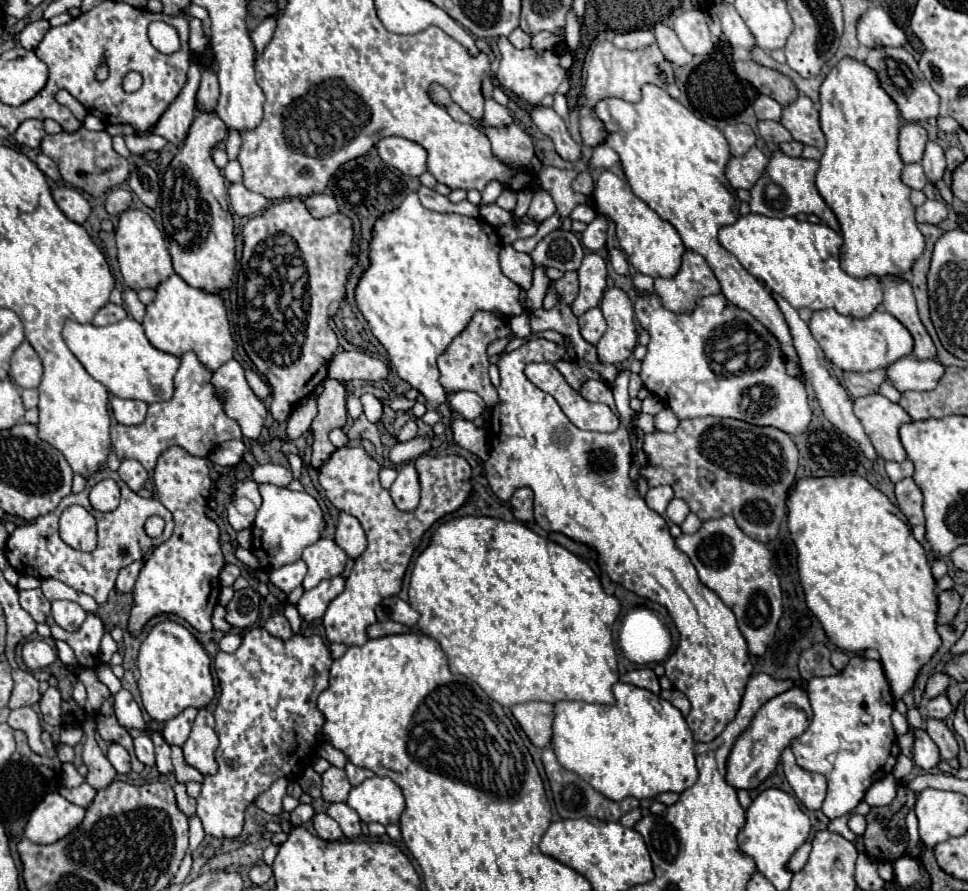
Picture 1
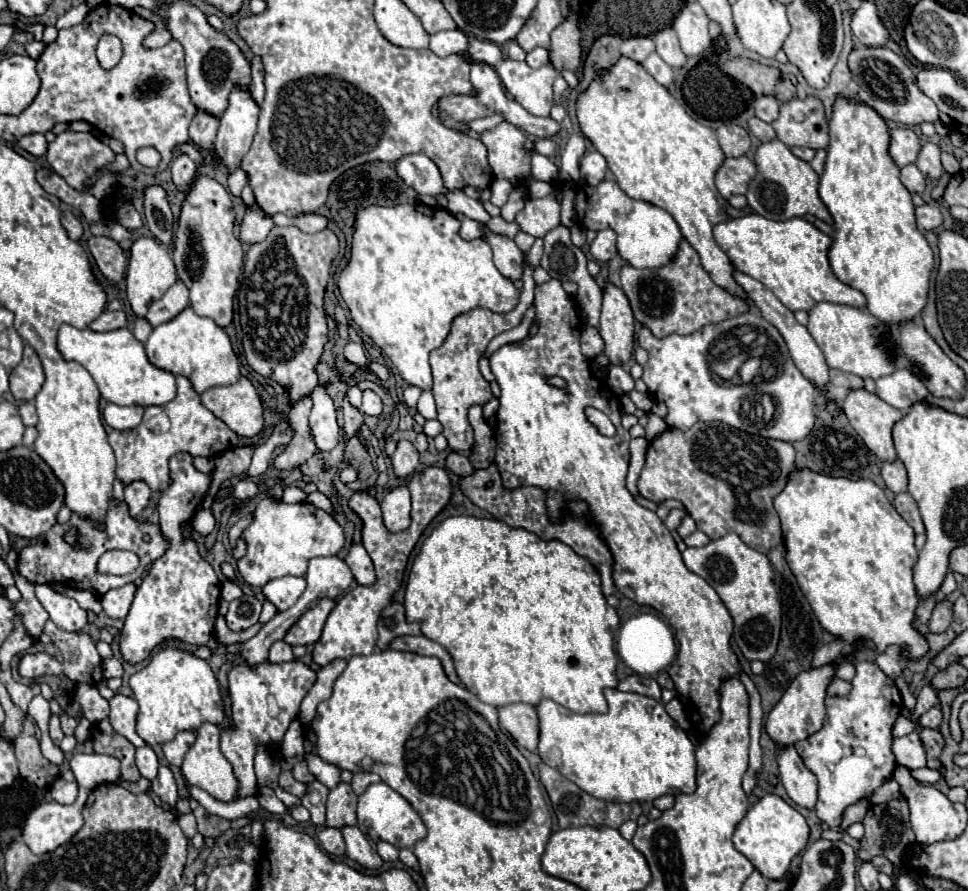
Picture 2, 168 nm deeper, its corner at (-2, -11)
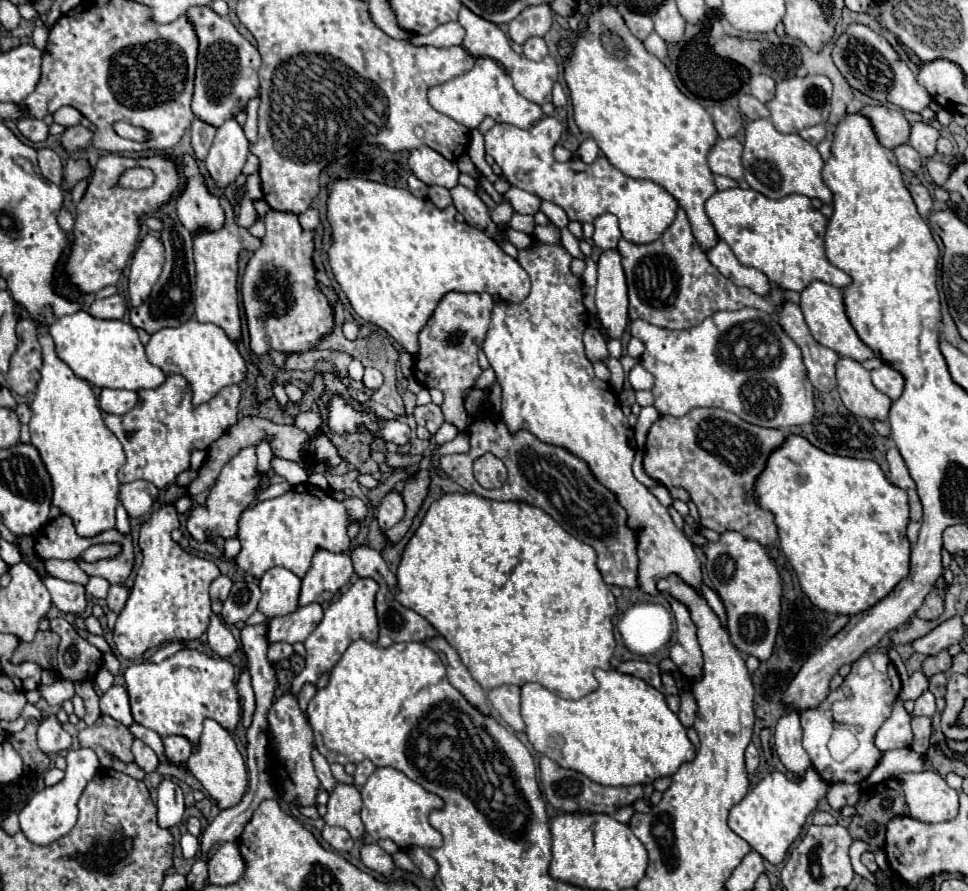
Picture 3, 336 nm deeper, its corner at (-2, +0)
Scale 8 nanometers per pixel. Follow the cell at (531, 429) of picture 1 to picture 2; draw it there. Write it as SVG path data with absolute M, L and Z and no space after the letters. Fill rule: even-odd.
M549 280L545 284L535 286L533 306L535 306L537 332L533 336L525 336L519 342L505 344L489 356L491 372L495 374L495 380L501 388L499 410L497 410L497 432L495 432L497 436L495 462L503 476L503 484L505 488L539 486L547 490L547 508L549 508L551 520L559 518L563 502L569 498L589 502L591 514L601 524L601 536L605 538L615 558L613 578L615 578L617 590L637 604L645 604L645 606L659 610L669 620L669 624L675 628L679 650L677 650L675 666L669 668L669 676L675 682L679 700L683 702L683 708L693 728L697 728L701 734L707 734L709 728L721 716L719 712L721 680L739 674L739 662L729 644L729 638L733 632L733 620L727 608L723 606L723 602L719 600L717 592L701 576L697 576L685 566L671 532L659 520L659 516L643 508L641 504L637 504L625 486L631 436L621 426L621 406L619 406L617 396L611 392L611 388L607 388L599 378L593 376L591 362L581 354L579 330L575 330L575 328L581 328L577 302L571 296L567 296L567 292L563 292L563 286L559 280ZM551 376L563 378L565 388L551 386L547 382ZM589 406L609 416L609 420L617 428L615 436L607 438L597 432L597 428L585 418L585 408Z

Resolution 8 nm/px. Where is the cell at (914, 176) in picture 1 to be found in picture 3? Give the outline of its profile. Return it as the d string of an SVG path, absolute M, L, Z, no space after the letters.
M911 145L895 147L895 157L899 161L899 167L905 171L917 173L921 169L921 157L919 157L919 153L915 153L915 149L911 149Z

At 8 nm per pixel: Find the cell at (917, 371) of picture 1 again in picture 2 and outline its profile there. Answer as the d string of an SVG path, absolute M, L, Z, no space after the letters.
M897 368L893 374L883 376L877 380L875 394L885 400L887 404L899 408L899 410L909 410L915 402L925 400L929 394L925 384L913 376L907 368Z

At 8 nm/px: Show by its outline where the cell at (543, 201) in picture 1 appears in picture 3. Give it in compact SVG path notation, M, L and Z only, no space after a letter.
M511 187L505 197L511 201L513 209L521 215L535 215L539 209L541 209L541 197L533 195L533 193L527 193L523 189L517 189L517 187Z

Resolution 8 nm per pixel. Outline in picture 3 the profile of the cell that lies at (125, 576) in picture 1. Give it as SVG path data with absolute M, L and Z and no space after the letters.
M111 585L107 593L107 605L111 611L119 613L125 607L125 601L129 597L129 589L125 585Z

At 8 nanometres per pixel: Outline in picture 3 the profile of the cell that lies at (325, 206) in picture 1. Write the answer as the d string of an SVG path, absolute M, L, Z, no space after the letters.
M309 207L305 213L299 215L299 223L303 229L315 229L319 225L319 213L313 207Z

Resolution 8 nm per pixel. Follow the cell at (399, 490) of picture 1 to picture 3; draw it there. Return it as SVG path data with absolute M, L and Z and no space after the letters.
M389 491L389 493L381 499L381 505L379 505L379 509L377 509L377 517L379 517L379 527L381 527L381 531L393 527L395 523L399 523L399 521L403 519L403 515L405 515L405 503L403 503L401 493Z

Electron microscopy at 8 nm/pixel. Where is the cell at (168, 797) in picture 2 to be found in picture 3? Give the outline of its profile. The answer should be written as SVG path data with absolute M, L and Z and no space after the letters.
M163 779L161 785L157 787L157 817L159 817L159 825L171 829L173 825L177 825L183 819L183 791L179 789L179 785L171 779Z

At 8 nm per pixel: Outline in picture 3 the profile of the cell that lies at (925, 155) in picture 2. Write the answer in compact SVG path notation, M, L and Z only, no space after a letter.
M913 123L911 125L911 137L909 145L925 159L931 159L937 153L937 139L939 131L933 129L929 123Z

